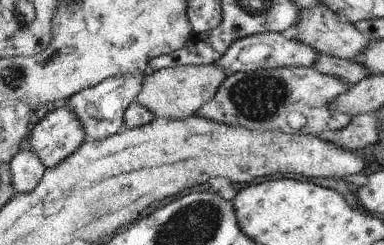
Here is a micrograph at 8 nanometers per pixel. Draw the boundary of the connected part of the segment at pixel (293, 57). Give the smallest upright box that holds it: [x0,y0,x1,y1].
[216,32,320,75]

